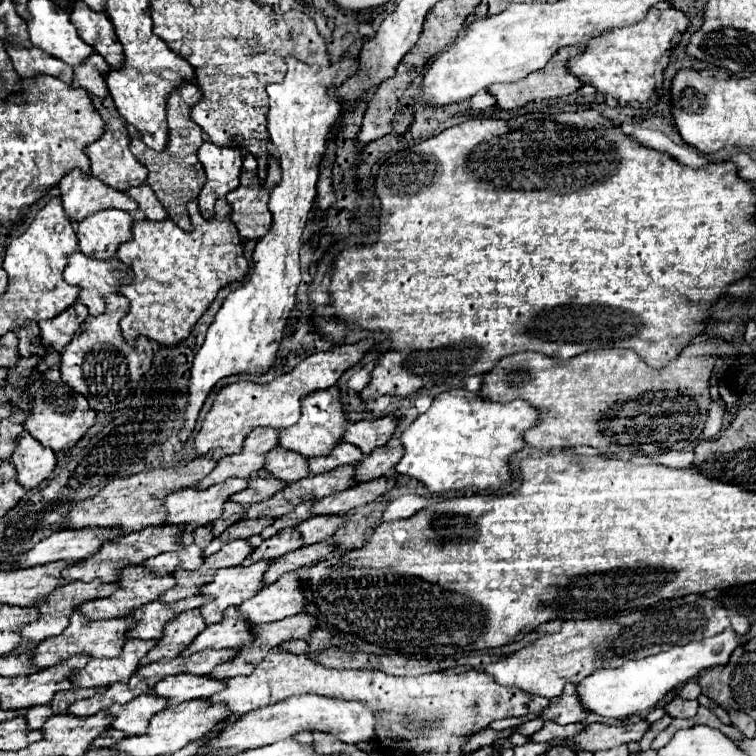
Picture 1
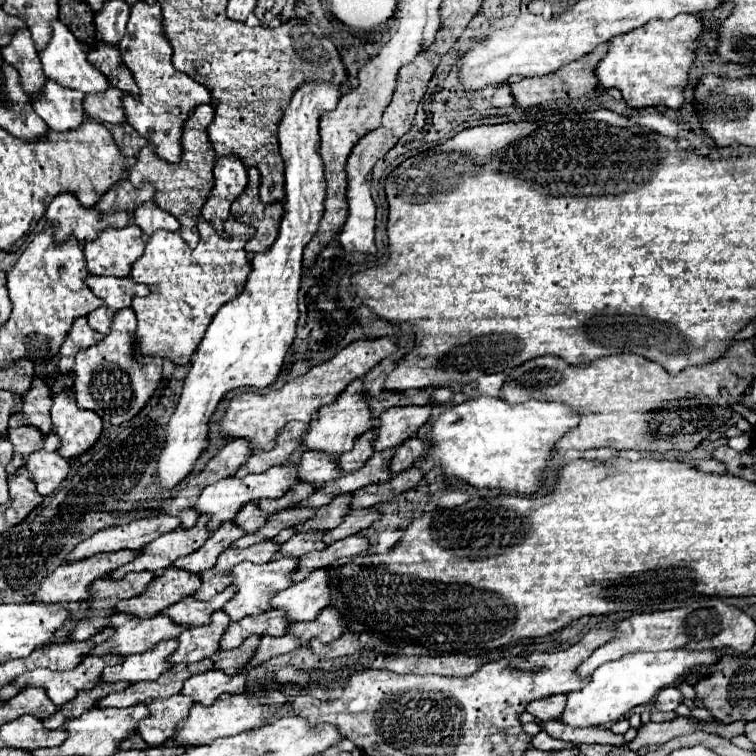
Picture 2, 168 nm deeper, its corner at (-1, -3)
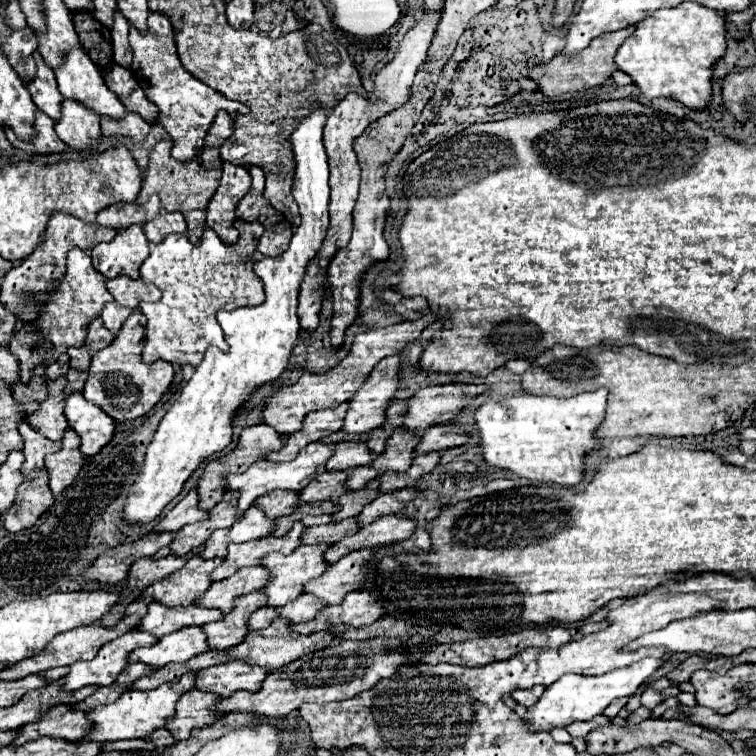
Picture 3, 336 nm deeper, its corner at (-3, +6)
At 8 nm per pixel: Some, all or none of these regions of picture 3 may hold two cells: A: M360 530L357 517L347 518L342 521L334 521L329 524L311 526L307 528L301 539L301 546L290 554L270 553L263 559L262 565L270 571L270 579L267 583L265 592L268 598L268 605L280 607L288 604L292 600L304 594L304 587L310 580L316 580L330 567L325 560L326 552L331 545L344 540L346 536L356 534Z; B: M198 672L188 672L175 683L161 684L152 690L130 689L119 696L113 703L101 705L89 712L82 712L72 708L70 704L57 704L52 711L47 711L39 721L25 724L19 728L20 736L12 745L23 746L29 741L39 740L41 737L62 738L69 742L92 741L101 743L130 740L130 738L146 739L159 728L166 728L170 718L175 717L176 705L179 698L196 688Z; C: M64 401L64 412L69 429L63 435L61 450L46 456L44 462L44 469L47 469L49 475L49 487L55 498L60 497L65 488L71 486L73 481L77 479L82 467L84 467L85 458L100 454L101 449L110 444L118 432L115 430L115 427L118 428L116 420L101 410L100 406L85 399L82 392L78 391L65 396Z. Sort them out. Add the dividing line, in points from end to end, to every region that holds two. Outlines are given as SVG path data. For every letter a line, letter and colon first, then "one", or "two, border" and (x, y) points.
A: two, border (301, 543), (328, 542), (331, 544)
B: two, border (86, 712), (85, 715), (91, 722), (91, 725), (88, 732), (82, 738), (83, 740)
C: two, border (69, 429), (71, 428), (81, 440), (79, 451), (85, 457)

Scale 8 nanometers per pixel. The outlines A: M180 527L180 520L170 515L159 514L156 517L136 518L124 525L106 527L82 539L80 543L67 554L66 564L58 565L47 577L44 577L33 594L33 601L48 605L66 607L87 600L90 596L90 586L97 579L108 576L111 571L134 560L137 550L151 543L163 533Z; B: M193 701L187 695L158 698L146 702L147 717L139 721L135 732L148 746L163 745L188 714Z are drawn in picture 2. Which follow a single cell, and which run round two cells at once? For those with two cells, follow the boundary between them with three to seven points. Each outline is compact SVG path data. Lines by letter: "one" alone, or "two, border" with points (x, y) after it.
A: two, border (136, 551), (122, 549), (97, 552), (79, 560), (66, 563)
B: one

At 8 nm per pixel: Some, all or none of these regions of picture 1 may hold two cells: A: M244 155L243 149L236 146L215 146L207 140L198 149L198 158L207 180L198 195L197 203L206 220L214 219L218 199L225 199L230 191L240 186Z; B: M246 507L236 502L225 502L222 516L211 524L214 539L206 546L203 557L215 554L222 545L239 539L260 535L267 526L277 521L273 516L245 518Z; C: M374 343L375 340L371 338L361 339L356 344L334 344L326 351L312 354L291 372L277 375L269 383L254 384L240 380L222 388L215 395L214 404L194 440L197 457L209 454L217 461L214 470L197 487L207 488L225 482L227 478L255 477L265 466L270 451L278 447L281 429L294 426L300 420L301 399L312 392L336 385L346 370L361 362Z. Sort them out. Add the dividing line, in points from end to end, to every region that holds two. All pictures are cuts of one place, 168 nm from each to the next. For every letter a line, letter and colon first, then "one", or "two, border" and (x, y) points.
A: one
B: two, border (245, 518), (228, 526), (215, 537)
C: two, border (280, 429), (269, 426), (255, 427), (243, 440), (240, 451), (224, 455), (217, 461)

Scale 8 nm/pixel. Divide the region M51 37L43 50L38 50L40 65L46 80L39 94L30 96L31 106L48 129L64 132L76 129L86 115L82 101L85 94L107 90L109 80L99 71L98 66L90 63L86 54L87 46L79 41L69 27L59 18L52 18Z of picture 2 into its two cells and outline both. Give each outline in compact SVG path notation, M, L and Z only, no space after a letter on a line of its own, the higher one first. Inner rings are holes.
M52 18L51 37L47 46L43 50L38 50L40 65L46 78L58 81L59 84L70 89L77 89L83 94L94 94L107 90L109 80L99 71L98 66L90 63L86 54L87 46L79 41L69 30L69 27L59 18Z
M46 78L39 94L30 96L32 109L39 115L39 118L47 124L48 129L59 132L76 129L82 123L86 115L82 106L83 98L85 98L85 94L82 91L70 89L59 84L58 81L52 81L50 78Z

